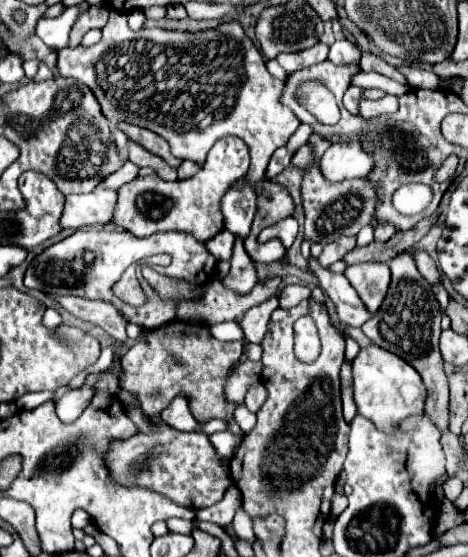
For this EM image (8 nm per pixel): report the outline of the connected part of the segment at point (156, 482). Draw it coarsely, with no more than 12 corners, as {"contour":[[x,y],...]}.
{"contour":[[152,425],[112,441],[116,483],[204,509],[232,485],[206,433]]}

